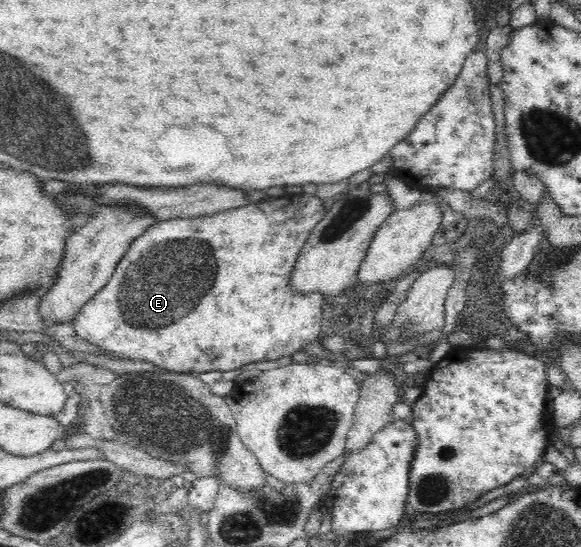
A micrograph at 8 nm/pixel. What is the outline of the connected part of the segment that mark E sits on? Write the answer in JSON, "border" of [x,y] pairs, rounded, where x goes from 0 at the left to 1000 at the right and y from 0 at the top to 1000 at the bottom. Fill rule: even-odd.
{"border":[[[520,351],[515,356],[489,356],[485,360],[460,360],[446,369],[403,380],[382,384],[370,391],[332,399],[303,399],[289,404],[272,404],[262,417],[255,417],[244,431],[238,431],[220,461],[203,483],[186,519],[174,527],[145,559],[124,585],[126,603],[131,612],[153,629],[165,631],[201,654],[222,654],[227,658],[251,658],[267,669],[299,682],[318,680],[358,680],[377,676],[392,680],[406,676],[430,662],[453,658],[478,658],[487,651],[503,651],[508,644],[518,642],[527,631],[549,622],[554,600],[554,556],[558,541],[549,534],[527,534],[513,537],[504,534],[497,521],[499,501],[509,486],[513,464],[520,452],[530,442],[537,420],[554,406],[561,386],[558,367],[542,358]]]}

